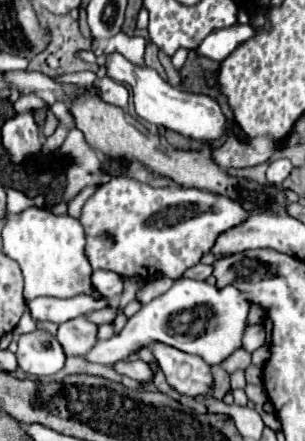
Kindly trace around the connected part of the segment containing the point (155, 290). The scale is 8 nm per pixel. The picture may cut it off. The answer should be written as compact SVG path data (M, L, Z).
M160 278L160 280L148 282L148 284L144 284L144 286L136 292L136 300L138 300L140 304L148 304L152 298L164 294L164 292L172 286L172 282L174 282L174 280L170 280L170 278Z

